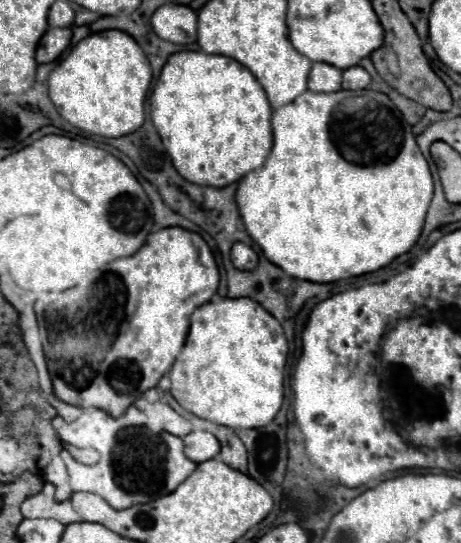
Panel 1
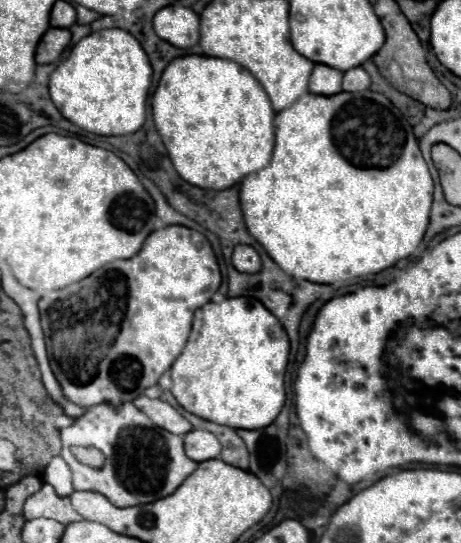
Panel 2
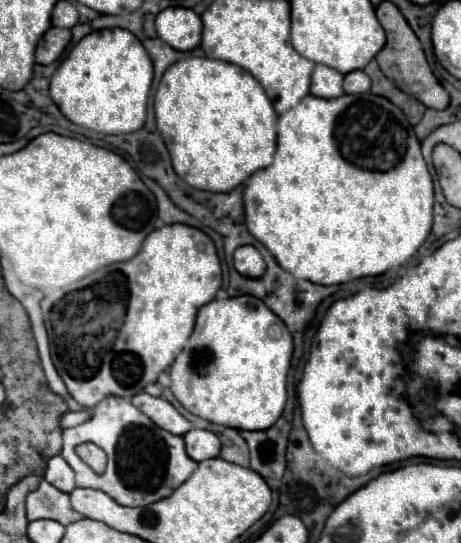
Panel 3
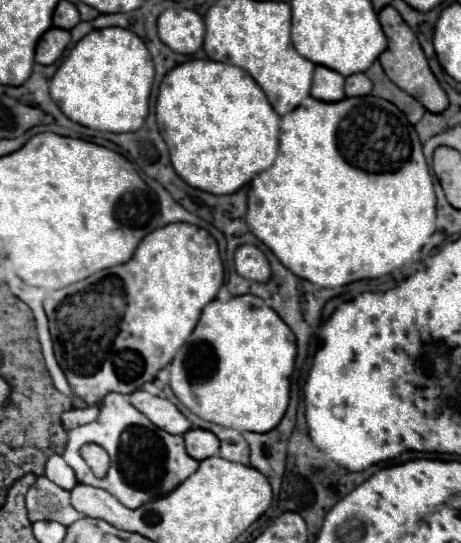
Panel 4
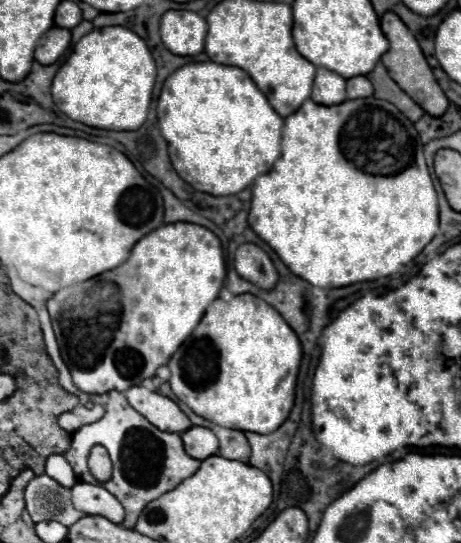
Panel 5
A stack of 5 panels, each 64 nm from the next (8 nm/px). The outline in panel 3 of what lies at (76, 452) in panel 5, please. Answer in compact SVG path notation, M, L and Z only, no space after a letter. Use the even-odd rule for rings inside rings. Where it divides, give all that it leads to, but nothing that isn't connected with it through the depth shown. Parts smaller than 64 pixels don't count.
M108 396L92 408L92 418L80 426L66 428L62 432L64 448L62 458L76 472L76 486L98 488L108 492L120 506L136 508L170 496L194 470L196 462L186 454L182 436L174 436L166 430L156 430L146 414L130 404L128 398ZM92 442L102 448L108 456L108 466L104 474L96 474L88 464L84 464L74 448L78 444Z

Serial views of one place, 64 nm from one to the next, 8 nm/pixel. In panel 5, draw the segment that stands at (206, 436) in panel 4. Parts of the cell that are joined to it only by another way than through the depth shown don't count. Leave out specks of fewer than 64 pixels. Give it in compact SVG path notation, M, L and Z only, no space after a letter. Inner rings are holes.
M192 426L190 430L182 432L182 442L184 450L196 460L204 460L208 456L218 454L218 438L208 428Z

